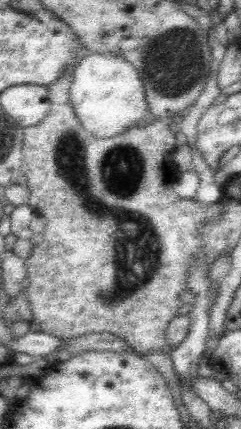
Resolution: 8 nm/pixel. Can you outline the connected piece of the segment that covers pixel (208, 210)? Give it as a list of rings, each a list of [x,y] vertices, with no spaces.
[[[64,68],[60,72],[60,76],[56,76],[56,80],[52,80],[52,84],[46,86],[48,87],[48,102],[50,103],[48,114],[38,124],[27,127],[23,134],[23,163],[21,164],[21,177],[17,183],[28,189],[29,202],[27,204],[34,209],[36,214],[47,220],[42,232],[42,242],[33,247],[32,254],[25,260],[29,284],[23,292],[32,311],[30,322],[34,329],[62,340],[97,332],[109,332],[120,337],[128,343],[131,350],[142,356],[155,352],[170,355],[175,347],[167,343],[167,336],[165,335],[167,326],[175,316],[180,315],[178,310],[184,306],[180,298],[181,293],[189,288],[187,276],[191,268],[197,265],[198,261],[200,263],[206,261],[199,256],[203,247],[203,228],[221,217],[223,213],[222,202],[204,204],[194,199],[179,198],[173,192],[173,184],[178,174],[173,166],[173,154],[177,145],[174,134],[168,129],[171,122],[170,118],[156,118],[153,124],[145,128],[132,127],[124,130],[124,132],[118,132],[114,136],[100,137],[88,132],[76,116],[69,97],[72,70],[74,68]]]

